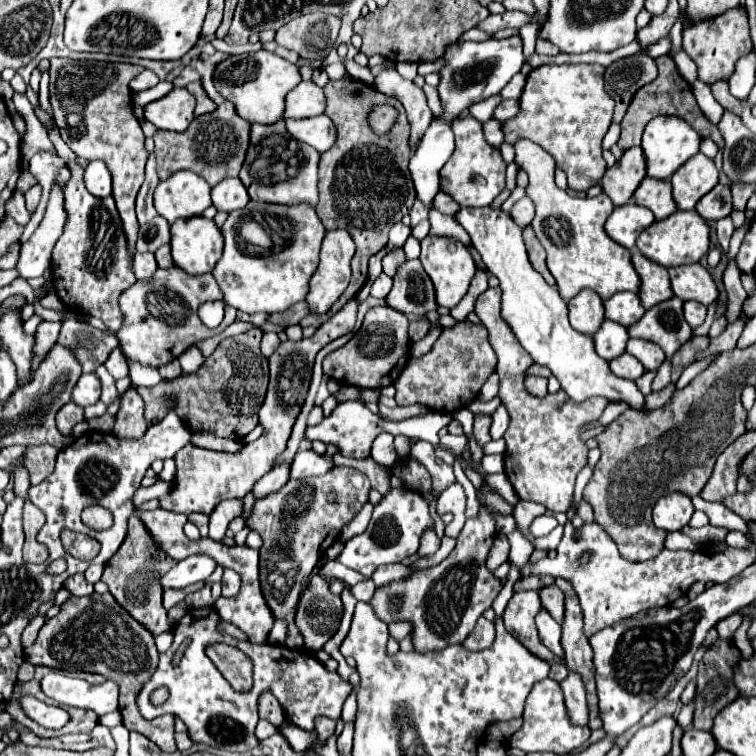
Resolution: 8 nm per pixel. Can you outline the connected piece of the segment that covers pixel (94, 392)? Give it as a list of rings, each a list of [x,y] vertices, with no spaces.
[[[81,374],[79,382],[75,384],[73,390],[73,402],[81,404],[83,408],[95,404],[101,396],[101,382],[97,380],[97,374]]]

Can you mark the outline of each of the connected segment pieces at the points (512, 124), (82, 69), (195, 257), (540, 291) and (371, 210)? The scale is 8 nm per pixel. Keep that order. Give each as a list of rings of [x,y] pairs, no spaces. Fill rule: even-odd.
[[[545,64],[539,68],[533,68],[527,76],[525,90],[521,94],[521,110],[515,118],[507,120],[503,126],[505,140],[515,142],[517,138],[529,138],[541,148],[545,148],[557,162],[557,166],[567,174],[569,188],[577,192],[585,192],[587,188],[599,184],[603,178],[607,166],[601,156],[601,140],[611,124],[613,114],[613,100],[607,96],[603,88],[603,66],[599,64],[569,64],[569,66],[557,66],[557,64]]]
[[[51,58],[51,82],[49,102],[53,118],[67,146],[81,158],[103,160],[113,176],[113,198],[117,202],[119,216],[123,220],[129,248],[135,252],[137,240],[137,218],[135,218],[135,196],[143,184],[147,150],[143,146],[143,130],[139,120],[133,116],[133,100],[129,82],[141,72],[135,64],[97,64],[87,60]]]
[[[205,216],[171,224],[171,256],[187,274],[205,274],[215,268],[223,252],[223,236],[217,224]]]
[[[461,208],[455,220],[469,232],[471,244],[485,260],[487,270],[499,278],[503,300],[501,316],[511,326],[521,346],[533,356],[535,364],[547,366],[561,382],[561,388],[571,400],[585,402],[593,396],[605,396],[609,402],[625,402],[631,410],[647,414],[645,394],[633,380],[613,376],[609,362],[595,352],[593,338],[573,330],[567,318],[567,302],[559,290],[549,286],[529,264],[529,256],[523,244],[523,228],[513,224],[509,212],[501,208]]]
[[[349,74],[343,80],[329,80],[325,96],[325,114],[337,126],[337,142],[321,154],[317,214],[321,216],[325,230],[347,230],[357,246],[351,260],[351,282],[330,310],[331,314],[335,314],[367,282],[369,256],[377,254],[387,244],[391,226],[409,214],[415,202],[415,188],[407,170],[411,158],[409,120],[401,102],[377,92],[373,86],[367,86]],[[377,104],[391,104],[399,110],[397,124],[383,138],[375,136],[367,124],[367,114]]]

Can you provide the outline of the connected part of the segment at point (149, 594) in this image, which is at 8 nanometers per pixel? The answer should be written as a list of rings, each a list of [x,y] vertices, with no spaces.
[[[131,516],[129,518],[129,532],[121,544],[121,548],[117,550],[117,554],[113,556],[113,560],[107,562],[107,570],[103,570],[101,580],[109,586],[109,592],[115,596],[115,600],[137,620],[141,622],[145,628],[149,628],[149,632],[153,632],[153,636],[169,630],[169,622],[167,622],[167,610],[163,608],[163,588],[161,584],[157,584],[157,580],[161,580],[161,576],[165,576],[165,572],[169,572],[173,566],[177,564],[177,560],[173,560],[171,556],[165,556],[165,552],[161,552],[161,548],[157,548],[157,544],[153,544],[153,540],[149,540],[149,532],[145,532],[145,524],[141,524],[139,516]]]

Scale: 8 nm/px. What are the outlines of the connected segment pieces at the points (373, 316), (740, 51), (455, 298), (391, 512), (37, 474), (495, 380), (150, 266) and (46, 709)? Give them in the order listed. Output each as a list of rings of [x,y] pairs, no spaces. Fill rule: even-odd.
[[[375,306],[365,314],[361,330],[345,346],[331,352],[323,360],[323,372],[341,384],[361,386],[361,388],[383,388],[393,384],[403,372],[409,358],[409,318],[389,306]]]
[[[743,8],[727,10],[725,14],[717,16],[713,22],[697,22],[683,30],[683,50],[697,64],[699,80],[707,84],[713,84],[715,80],[721,80],[721,78],[729,78],[735,70],[735,62],[751,48],[753,44],[749,36],[747,14]]]
[[[427,236],[421,240],[421,256],[419,256],[425,272],[431,276],[433,284],[435,284],[435,294],[437,294],[437,304],[445,306],[445,308],[453,308],[459,304],[459,300],[465,296],[465,292],[469,290],[469,284],[477,272],[477,266],[469,254],[469,250],[465,248],[465,244],[461,244],[455,238],[439,238],[439,236]]]
[[[389,490],[389,494],[385,494],[383,500],[375,506],[367,530],[361,536],[353,536],[353,540],[345,544],[337,562],[369,578],[377,566],[401,562],[405,556],[415,554],[419,548],[419,536],[429,526],[433,526],[433,518],[429,516],[429,506],[421,494],[413,490]]]
[[[43,444],[43,446],[33,446],[27,448],[25,454],[21,456],[25,466],[29,468],[31,474],[31,484],[39,484],[43,482],[55,468],[55,458],[57,458],[57,448]]]
[[[493,372],[493,374],[487,378],[487,382],[483,384],[483,388],[481,388],[481,392],[479,392],[479,400],[483,400],[483,402],[493,400],[493,398],[497,396],[497,384],[499,384],[499,376],[497,376],[497,372]]]
[[[135,252],[135,256],[133,256],[133,274],[137,276],[137,280],[149,278],[155,270],[157,270],[155,254],[151,254],[151,252],[143,252],[143,254]]]
[[[21,698],[21,708],[33,720],[37,720],[45,728],[61,728],[69,720],[69,712],[59,706],[45,704],[37,698]]]

